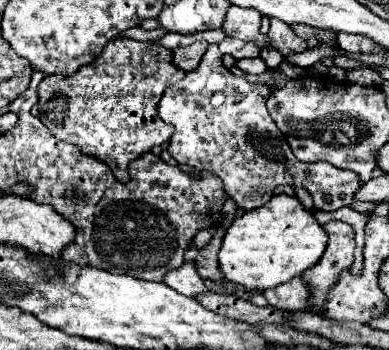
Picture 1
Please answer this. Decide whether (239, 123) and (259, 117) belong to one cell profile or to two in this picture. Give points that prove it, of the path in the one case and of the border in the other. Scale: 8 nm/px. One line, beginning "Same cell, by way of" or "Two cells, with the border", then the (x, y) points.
Same cell, by way of (249, 118)

